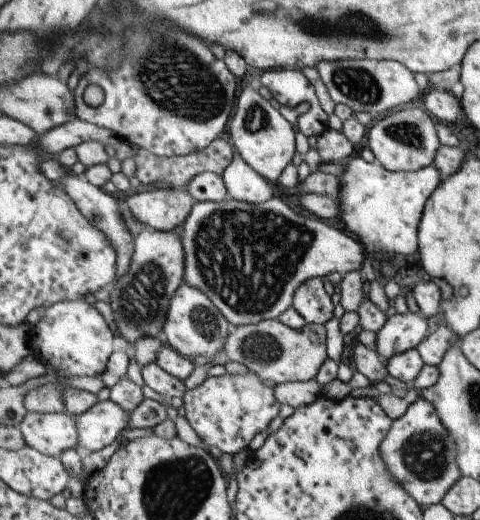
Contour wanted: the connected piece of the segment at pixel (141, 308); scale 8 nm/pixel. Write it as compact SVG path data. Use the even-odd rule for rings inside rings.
M144 228L136 237L136 252L130 273L117 279L108 289L109 303L120 336L135 349L138 339L163 336L171 300L186 279L186 253L182 236L173 231L162 232Z

